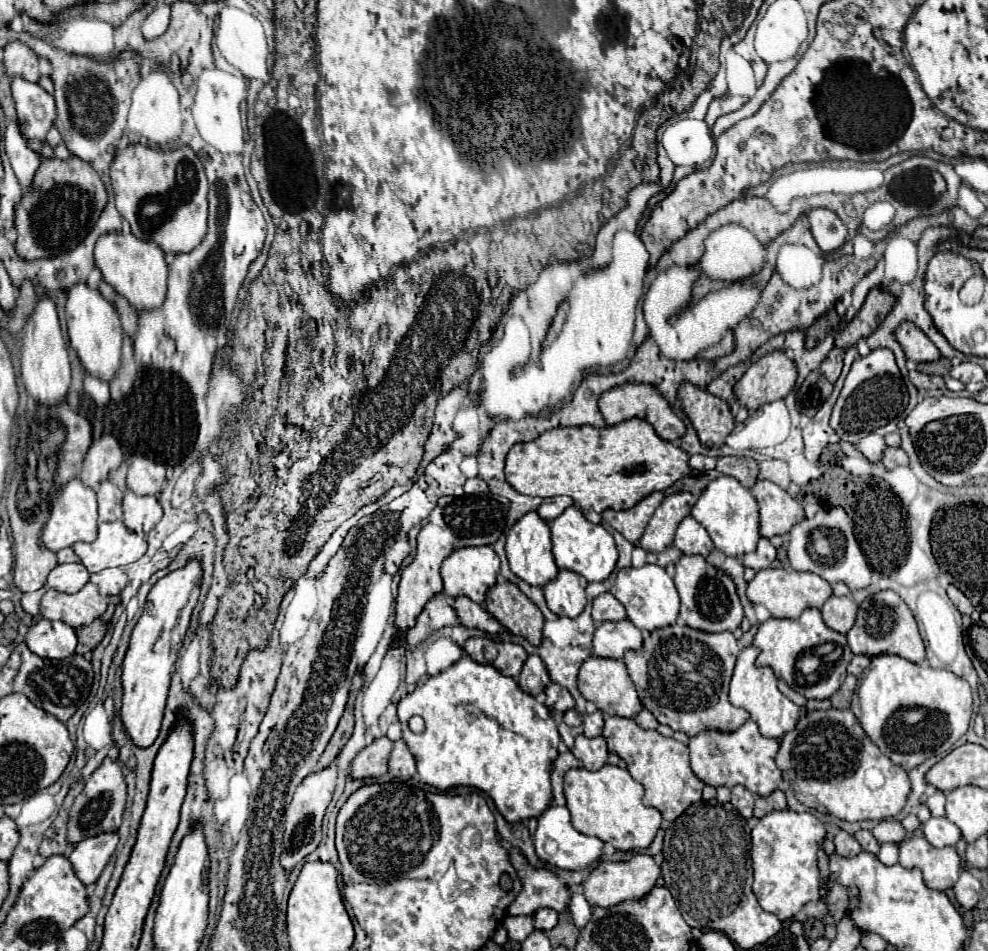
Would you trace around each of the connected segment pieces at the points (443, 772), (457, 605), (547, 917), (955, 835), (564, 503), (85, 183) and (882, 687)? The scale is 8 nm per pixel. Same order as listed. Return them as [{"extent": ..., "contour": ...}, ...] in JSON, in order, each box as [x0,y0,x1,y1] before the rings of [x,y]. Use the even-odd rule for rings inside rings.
[{"extent":[398,654,560,822],"contour":[[[468,654],[462,656],[448,670],[428,676],[422,686],[414,692],[406,694],[398,702],[398,718],[404,732],[404,742],[408,744],[420,780],[428,786],[448,790],[454,786],[472,786],[482,792],[488,792],[508,822],[520,822],[524,818],[538,818],[552,800],[550,788],[550,770],[552,762],[558,756],[560,734],[556,730],[556,722],[550,716],[550,710],[536,702],[534,696],[520,690],[518,682],[510,676],[504,676],[492,664],[474,662]],[[412,716],[422,716],[426,730],[422,734],[414,734],[408,728],[408,720]]]},{"extent":[452,596,502,634],"contour":[[[458,596],[454,600],[452,608],[456,610],[456,616],[462,626],[478,628],[488,634],[498,634],[502,630],[500,622],[496,622],[496,618],[492,618],[492,614],[488,614],[480,604],[472,602],[468,596]]]},{"extent":[534,908,558,930],"contour":[[[540,908],[534,914],[534,928],[536,930],[552,930],[558,922],[558,914],[552,908]]]},{"extent":[924,818,962,848],"contour":[[[930,818],[924,826],[924,836],[928,838],[928,842],[936,848],[944,848],[944,846],[954,846],[960,838],[962,832],[956,824],[952,824],[948,818]]]},{"extent":[538,496,574,520],"contour":[[[552,496],[552,498],[546,498],[542,502],[542,506],[538,508],[538,514],[544,518],[544,520],[554,520],[556,516],[560,516],[568,506],[572,506],[574,500],[570,496]]]},{"extent":[16,156,106,260],"contour":[[[70,156],[68,160],[44,158],[32,182],[32,190],[28,190],[16,206],[18,256],[24,260],[38,260],[74,250],[94,228],[106,208],[106,200],[106,188],[88,162],[78,156]]]},{"extent":[850,654,972,770],"contour":[[[882,654],[874,656],[868,670],[858,676],[858,688],[850,708],[882,754],[904,770],[912,770],[932,756],[954,750],[954,742],[962,738],[970,726],[972,702],[970,684],[954,672]],[[930,728],[934,736],[932,742],[926,732]]]}]

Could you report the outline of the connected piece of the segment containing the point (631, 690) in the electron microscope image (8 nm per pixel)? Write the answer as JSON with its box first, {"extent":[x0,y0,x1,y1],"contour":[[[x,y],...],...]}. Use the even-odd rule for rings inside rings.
{"extent":[578,656,642,718],"contour":[[[590,656],[578,672],[578,690],[580,694],[594,702],[598,710],[612,714],[612,716],[624,716],[624,718],[634,718],[642,710],[642,702],[636,694],[636,688],[628,676],[626,664],[622,660],[612,660],[612,658],[600,658],[600,656]]]}

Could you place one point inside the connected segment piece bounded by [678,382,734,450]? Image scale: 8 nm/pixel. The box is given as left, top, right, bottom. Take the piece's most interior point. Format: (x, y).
(710, 415)

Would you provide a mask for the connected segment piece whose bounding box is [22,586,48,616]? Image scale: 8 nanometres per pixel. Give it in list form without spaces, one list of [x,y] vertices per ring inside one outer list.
[[[42,586],[40,590],[26,592],[26,594],[22,596],[22,608],[24,608],[24,612],[28,612],[30,616],[36,616],[36,614],[38,614],[38,606],[40,606],[40,598],[44,596],[46,590],[48,590],[48,586]]]

